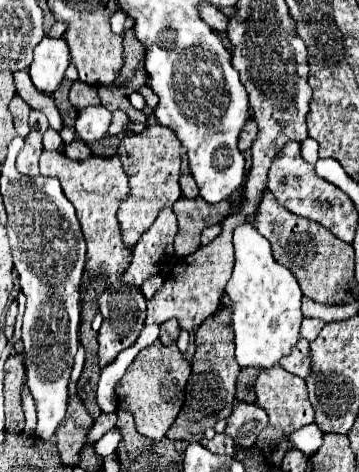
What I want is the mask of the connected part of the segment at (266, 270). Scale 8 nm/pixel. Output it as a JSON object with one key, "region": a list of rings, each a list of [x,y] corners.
{"region":[[[239,224],[233,232],[235,268],[227,282],[227,294],[233,300],[233,330],[235,330],[235,356],[241,368],[279,364],[283,356],[299,340],[301,314],[301,288],[295,276],[278,264],[271,254],[271,244],[255,230],[252,224]]]}

